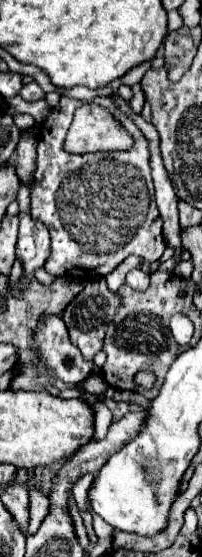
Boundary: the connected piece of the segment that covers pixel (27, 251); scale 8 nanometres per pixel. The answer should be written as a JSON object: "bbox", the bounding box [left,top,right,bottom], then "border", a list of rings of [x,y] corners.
{"bbox":[16,214,50,284],"border":[[[18,214],[20,234],[16,254],[24,266],[24,282],[28,284],[34,278],[34,270],[40,268],[50,254],[50,236],[46,226],[32,218],[32,214]]]}

